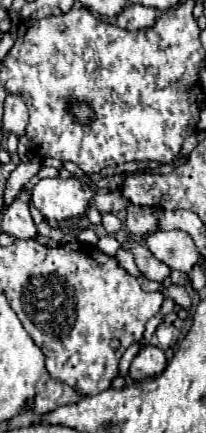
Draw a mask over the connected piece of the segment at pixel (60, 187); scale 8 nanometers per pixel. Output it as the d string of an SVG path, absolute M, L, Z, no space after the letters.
M75 177L69 179L41 179L33 187L31 203L45 217L47 223L63 223L73 217L83 217L89 209L89 203L95 195L95 189L87 187Z

